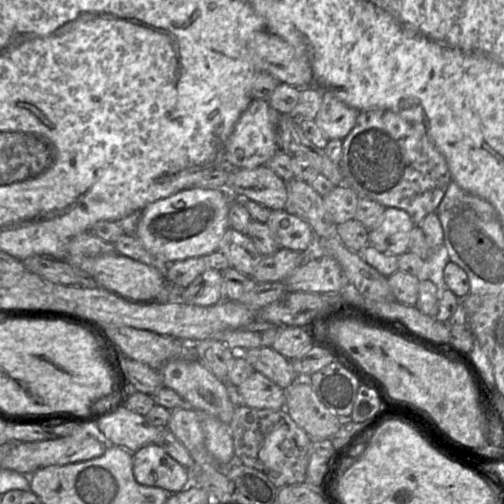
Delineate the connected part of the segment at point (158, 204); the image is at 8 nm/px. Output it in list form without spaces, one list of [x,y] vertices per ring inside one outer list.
[[[192,187],[180,190],[145,206],[140,212],[141,217],[134,236],[142,242],[151,254],[168,264],[178,260],[208,255],[218,250],[223,235],[230,227],[228,212],[233,198],[226,189]]]

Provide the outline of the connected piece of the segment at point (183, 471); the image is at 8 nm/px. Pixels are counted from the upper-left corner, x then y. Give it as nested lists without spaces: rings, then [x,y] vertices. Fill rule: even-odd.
[[[151,443],[132,453],[133,475],[144,486],[154,486],[177,493],[188,480],[188,469],[167,454],[158,444]]]

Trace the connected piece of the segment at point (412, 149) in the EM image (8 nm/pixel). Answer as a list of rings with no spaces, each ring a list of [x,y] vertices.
[[[387,109],[359,111],[355,125],[353,126],[349,134],[343,139],[342,155],[338,165],[343,177],[343,185],[354,190],[359,197],[374,200],[379,204],[383,205],[385,208],[395,207],[405,210],[417,226],[420,224],[420,222],[424,219],[426,215],[436,211],[437,207],[439,206],[441,200],[445,195],[445,192],[450,182],[452,181],[445,157],[436,148],[432,140],[429,138],[425,128],[421,124],[409,122],[402,118],[399,114]]]

